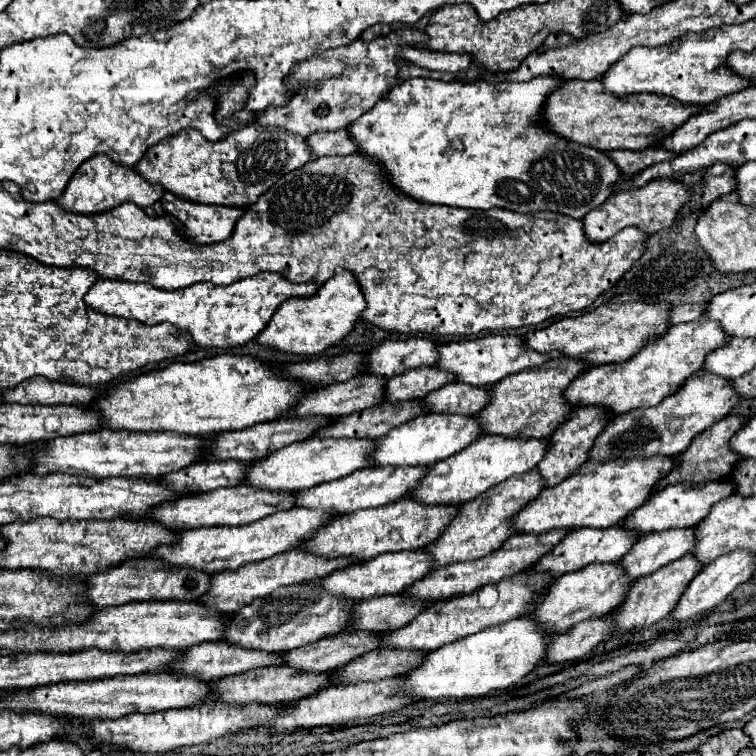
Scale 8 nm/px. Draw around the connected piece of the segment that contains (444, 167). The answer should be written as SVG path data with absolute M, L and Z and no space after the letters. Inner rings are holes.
M538 76L532 78L530 82L502 82L502 84L488 84L488 82L442 82L442 80L432 80L432 78L412 78L402 82L398 88L394 88L394 92L390 92L390 96L386 96L386 100L380 100L370 112L366 112L364 116L360 116L356 122L352 122L348 126L348 132L352 136L352 142L358 146L358 152L364 156L374 158L382 172L386 174L386 178L390 178L390 186L394 190L398 190L400 194L420 202L420 204L444 204L444 206L456 206L456 208L474 208L474 210L490 210L490 208L506 208L506 210L514 210L514 212L522 212L522 214L534 214L534 212L542 212L542 210L550 210L550 212L558 212L558 214L566 214L572 218L582 220L582 216L586 216L590 210L594 210L596 206L600 206L608 196L610 196L610 184L616 184L620 178L620 170L616 168L616 164L612 164L606 156L602 156L602 152L582 146L582 144L574 144L574 142L566 142L554 134L550 134L550 130L544 128L542 118L540 118L540 108L546 100L546 96L550 94L550 90L554 90L556 86L560 86L564 80L556 78L556 76ZM592 164L596 170L596 178L590 180L586 176L586 166Z

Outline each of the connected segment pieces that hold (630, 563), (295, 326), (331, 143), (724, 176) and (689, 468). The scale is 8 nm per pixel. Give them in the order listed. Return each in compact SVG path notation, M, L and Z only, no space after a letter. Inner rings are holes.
M694 528L668 530L642 536L616 564L630 580L652 574L658 568L682 558L694 546Z
M338 268L336 274L320 286L320 290L308 298L288 298L270 318L268 326L256 336L260 346L278 350L292 356L318 356L326 348L340 342L358 320L360 312L366 308L362 290L356 278Z
M336 130L336 132L316 132L312 134L306 144L312 150L312 158L320 158L320 156L346 156L354 152L354 146L350 144L350 136L344 130Z
M714 164L704 172L704 192L702 206L706 208L718 196L730 194L734 190L734 168L726 168L726 164Z
M726 416L722 418L720 422L716 422L714 426L710 426L708 430L700 432L692 444L688 446L686 452L678 454L674 460L676 460L676 466L664 474L660 478L660 482L654 486L652 492L658 492L670 484L680 484L680 482L692 482L692 484L700 484L700 482L714 482L714 480L722 480L722 476L726 472L730 472L730 464L734 464L738 460L738 456L734 456L728 448L726 448L726 440L730 440L730 436L734 432L738 432L738 428L742 426L742 420L738 416Z

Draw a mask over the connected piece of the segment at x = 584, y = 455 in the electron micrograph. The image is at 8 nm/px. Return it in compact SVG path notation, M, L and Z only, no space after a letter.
M574 408L570 412L570 418L566 422L562 422L550 434L548 450L536 466L538 472L542 474L546 488L560 484L564 480L564 476L570 476L570 472L574 472L580 464L584 464L588 460L588 448L590 448L590 444L594 444L594 440L596 440L598 432L602 432L604 424L606 424L606 416L602 416L602 412L598 412L598 408Z

